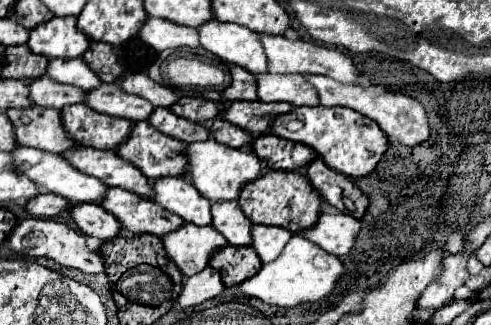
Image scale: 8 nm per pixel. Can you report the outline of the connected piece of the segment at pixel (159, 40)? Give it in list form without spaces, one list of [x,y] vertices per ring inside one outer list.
[[[148,17],[144,27],[140,29],[140,39],[154,47],[156,51],[164,49],[180,49],[180,47],[200,47],[198,29],[182,27],[164,19]]]

